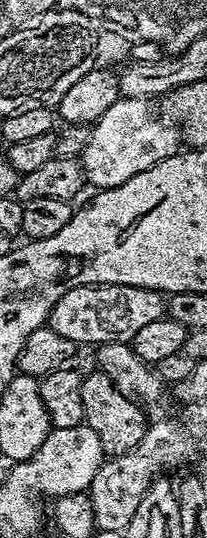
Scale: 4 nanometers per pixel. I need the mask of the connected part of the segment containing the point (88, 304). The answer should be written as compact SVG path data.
M125 284L78 286L65 292L65 296L55 302L49 325L53 332L65 336L65 340L73 340L76 344L130 343L131 339L137 336L137 332L141 332L141 328L153 324L153 320L164 317L164 314L165 298L157 290Z

